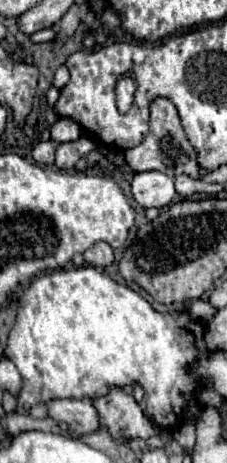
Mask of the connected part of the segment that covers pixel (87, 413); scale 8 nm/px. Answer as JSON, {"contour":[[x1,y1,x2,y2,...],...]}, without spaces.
{"contour":[[52,400,48,404,48,412,52,420,66,422,70,432,76,436,86,436,102,428,98,410,94,408,92,400]]}

